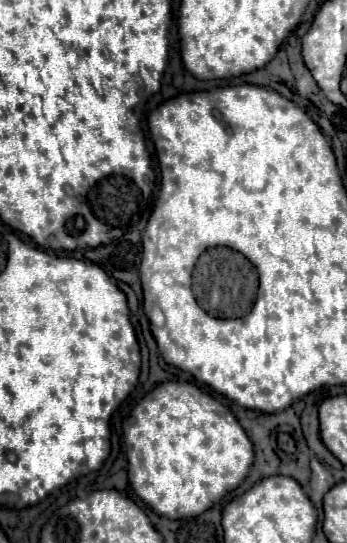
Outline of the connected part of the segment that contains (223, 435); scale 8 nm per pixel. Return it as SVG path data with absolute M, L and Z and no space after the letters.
M168 380L158 384L134 406L130 416L124 420L122 430L128 454L130 486L150 508L166 518L188 518L208 510L228 490L238 488L254 458L252 442L230 408L192 382Z

